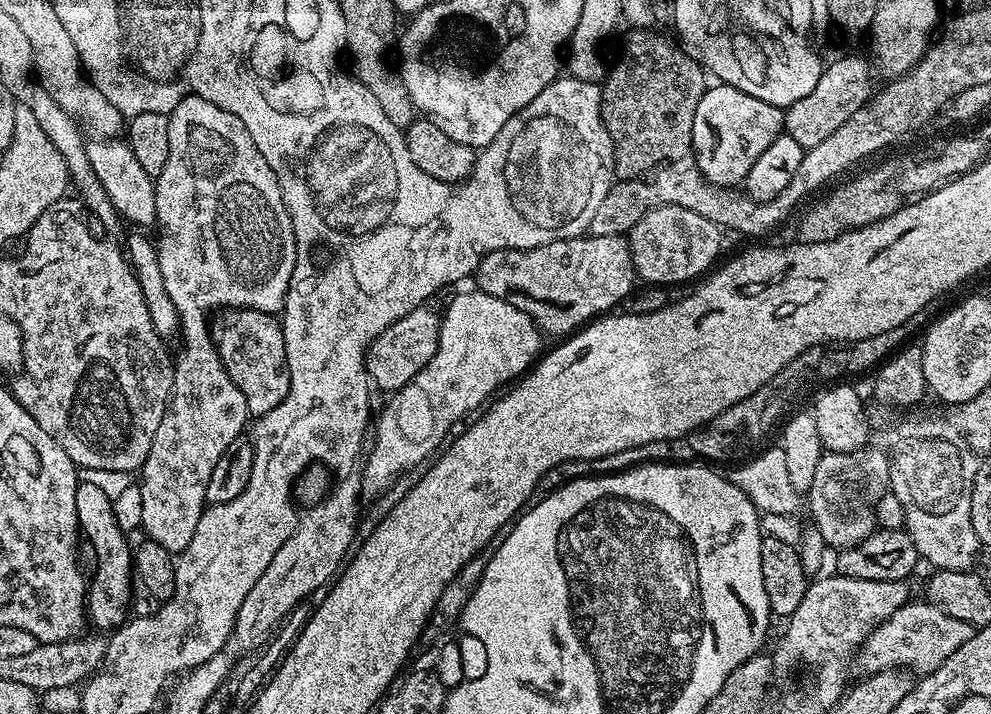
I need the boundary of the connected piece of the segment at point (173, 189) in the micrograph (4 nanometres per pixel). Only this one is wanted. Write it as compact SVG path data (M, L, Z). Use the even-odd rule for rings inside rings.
M187 96L182 102L178 102L178 106L175 110L170 113L170 119L168 121L170 126L170 158L166 158L166 166L162 170L160 176L155 177L154 183L156 185L156 221L158 223L158 229L160 228L160 240L156 244L156 253L158 254L158 266L162 268L162 278L166 282L166 294L170 294L170 302L174 302L174 306L180 312L180 330L179 335L184 336L184 345L180 348L180 356L175 357L174 367L176 370L176 377L174 378L174 386L172 387L172 398L168 401L168 408L164 411L164 417L162 422L158 426L158 434L154 434L154 442L150 445L150 454L146 454L146 462L138 470L138 488L140 484L140 520L144 523L144 532L149 541L153 544L161 544L167 552L173 554L179 554L186 550L186 546L190 546L190 542L194 538L194 530L198 530L198 522L202 518L206 507L207 498L207 483L210 482L210 474L214 474L214 466L218 466L218 458L222 458L222 454L226 454L226 446L230 446L230 442L234 442L234 438L238 438L249 423L250 417L248 415L248 407L246 406L246 397L242 394L242 390L238 390L238 386L234 386L234 382L230 382L230 378L226 374L226 370L222 366L220 361L220 355L216 349L216 341L213 333L210 331L210 324L208 328L208 315L211 312L216 312L219 308L223 310L239 310L242 308L253 308L259 312L271 312L273 314L279 313L284 307L284 299L288 293L288 287L290 286L290 278L294 274L294 266L296 265L296 239L294 238L294 226L292 225L292 219L288 213L288 207L286 202L282 198L282 190L280 189L280 179L274 174L274 170L270 170L270 166L266 162L266 158L262 158L262 154L258 150L258 146L254 146L254 138L250 138L250 134L246 130L246 126L242 126L242 122L238 118L234 118L234 114L230 114L230 110L222 110L222 106L214 106L214 102L206 102L206 98L201 96Z

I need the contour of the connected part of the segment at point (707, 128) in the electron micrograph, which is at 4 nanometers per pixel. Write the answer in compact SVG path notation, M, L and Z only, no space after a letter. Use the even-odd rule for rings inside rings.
M729 84L713 85L705 87L702 102L694 110L691 155L694 167L709 182L720 188L736 188L743 185L750 166L758 162L766 146L784 132L785 109L775 108L770 102L762 102L762 98L754 98L754 94L746 94Z

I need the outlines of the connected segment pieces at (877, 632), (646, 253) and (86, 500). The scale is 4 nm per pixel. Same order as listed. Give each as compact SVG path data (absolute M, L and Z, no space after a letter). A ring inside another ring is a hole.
M909 602L903 604L890 619L876 625L876 629L865 638L864 647L855 657L854 664L864 674L901 666L916 674L927 674L938 670L938 666L942 666L942 662L946 662L962 642L972 637L973 631L971 624L952 618L934 604Z
M667 204L648 211L628 233L628 241L637 277L654 286L669 286L697 279L716 263L722 246L719 225L687 210L682 206Z
M77 483L74 506L78 510L78 522L86 544L92 547L96 559L96 573L91 573L86 588L86 616L96 628L115 630L129 619L128 603L132 600L132 580L134 584L134 548L124 537L120 524L116 521L113 501L98 490L97 486Z

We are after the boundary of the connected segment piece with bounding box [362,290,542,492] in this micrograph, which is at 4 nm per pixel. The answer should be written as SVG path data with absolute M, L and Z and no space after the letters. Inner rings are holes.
M479 290L471 291L458 293L449 302L448 309L442 312L440 337L434 358L410 383L387 397L388 405L381 412L380 421L377 424L375 421L374 424L376 446L364 470L363 489L365 486L370 492L380 492L390 487L395 482L396 476L418 467L427 452L435 453L449 439L448 431L463 416L471 417L485 401L495 397L501 389L511 385L517 378L523 377L533 367L537 357L541 355L540 336L542 337L542 332L531 316L510 306L510 302L502 302L502 298L494 298Z

